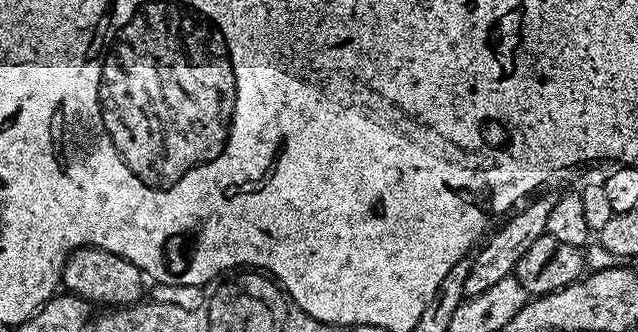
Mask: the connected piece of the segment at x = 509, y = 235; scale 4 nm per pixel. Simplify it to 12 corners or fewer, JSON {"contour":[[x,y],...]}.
{"contour":[[555,195],[531,197],[473,255],[467,295],[515,273],[546,234]]}

